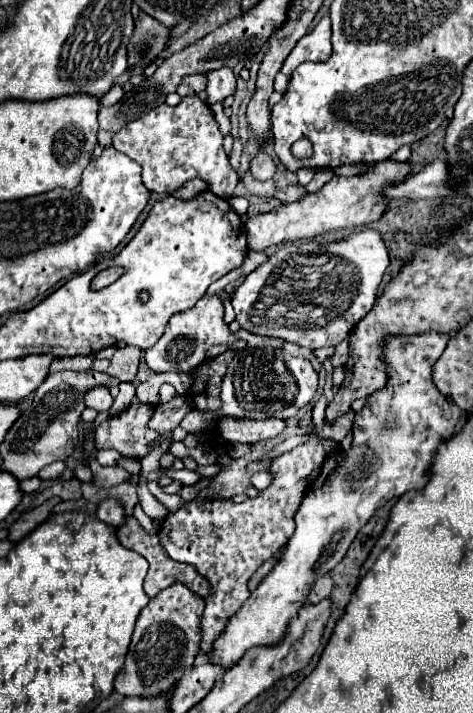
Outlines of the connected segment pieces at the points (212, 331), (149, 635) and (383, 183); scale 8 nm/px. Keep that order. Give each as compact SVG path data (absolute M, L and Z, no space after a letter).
M205 295L191 309L181 311L181 313L177 313L169 319L161 339L145 351L145 361L155 373L165 373L165 371L187 373L187 371L195 369L197 365L201 365L205 361L205 353L207 353L209 347L227 345L227 343L233 343L237 339L247 341L251 347L273 347L273 349L279 348L285 342L277 337L249 335L243 329L237 335L231 335L225 321L223 321L223 303L221 303L221 299L217 295Z
M171 585L157 593L151 601L153 609L145 607L141 611L125 665L115 677L115 691L127 697L151 697L169 691L175 681L185 675L187 667L193 667L193 661L199 653L201 609L185 609L185 605L189 605L189 597L185 597L185 585L181 585L181 589L173 589Z
M383 161L375 167L369 167L361 175L353 177L333 177L327 181L317 193L305 195L303 199L295 203L285 203L275 211L261 213L257 217L251 217L245 223L247 243L253 251L265 251L271 245L283 243L283 241L297 241L297 239L311 239L315 235L335 231L335 229L357 229L361 225L379 221L385 213L389 199L385 197L385 187L397 185L405 181L411 175L411 165L405 161Z

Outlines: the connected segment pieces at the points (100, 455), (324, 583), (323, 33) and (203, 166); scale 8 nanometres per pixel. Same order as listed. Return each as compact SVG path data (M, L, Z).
M98 450L97 452L97 461L103 466L114 466L117 464L121 455L113 450Z
M323 575L323 577L319 577L319 579L315 581L313 589L309 591L307 601L309 601L309 603L317 603L317 601L321 601L321 599L327 599L327 597L331 595L331 589L333 589L331 577L329 577L329 575Z
M325 15L313 27L313 31L309 31L305 37L299 39L295 49L285 59L281 73L291 75L297 65L305 61L327 61L329 55L331 55L331 21L329 15Z
M197 95L183 97L177 107L159 105L135 121L129 121L113 135L113 147L143 167L143 183L149 191L171 195L191 179L203 179L217 195L233 195L237 173L231 169L223 151L223 135L213 119L209 105Z

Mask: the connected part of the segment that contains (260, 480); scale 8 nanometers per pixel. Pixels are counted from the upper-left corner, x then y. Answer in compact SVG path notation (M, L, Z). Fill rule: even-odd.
M261 471L252 477L252 485L259 491L266 489L273 481L273 476L268 471Z

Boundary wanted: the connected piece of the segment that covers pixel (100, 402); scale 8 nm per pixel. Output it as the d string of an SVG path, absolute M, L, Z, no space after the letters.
M105 385L93 387L85 393L85 405L93 407L95 411L105 411L111 407L111 403L113 403L113 397L109 393L109 387L105 387Z

